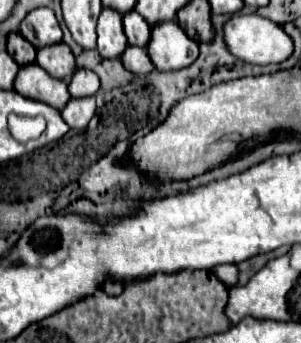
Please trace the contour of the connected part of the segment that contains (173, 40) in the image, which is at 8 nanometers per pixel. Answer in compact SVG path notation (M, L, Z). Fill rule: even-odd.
M168 20L152 26L146 52L156 70L180 70L198 58L198 44L174 20Z

